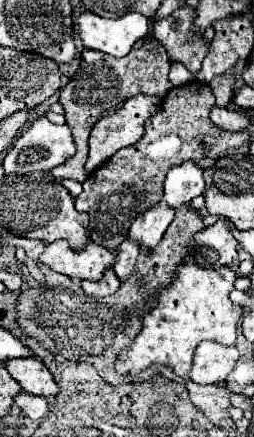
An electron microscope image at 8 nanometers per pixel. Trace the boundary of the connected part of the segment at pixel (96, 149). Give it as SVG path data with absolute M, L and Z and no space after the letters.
M139 94L139 96L133 96L129 98L123 108L119 108L115 114L111 116L105 116L101 118L91 134L89 134L89 158L87 158L87 164L85 164L85 170L87 172L95 172L101 164L105 164L119 148L125 148L125 146L131 146L135 142L141 140L143 136L143 126L147 122L147 118L151 118L153 114L157 114L161 110L161 100L159 96L147 96L147 94Z

